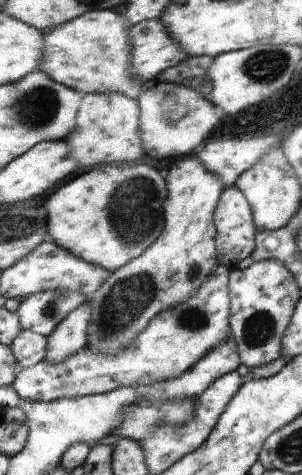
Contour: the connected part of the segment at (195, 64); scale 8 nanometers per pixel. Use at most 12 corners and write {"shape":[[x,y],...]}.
{"shape":[[188,56],[162,71],[158,82],[212,91],[208,67],[214,57]]}

